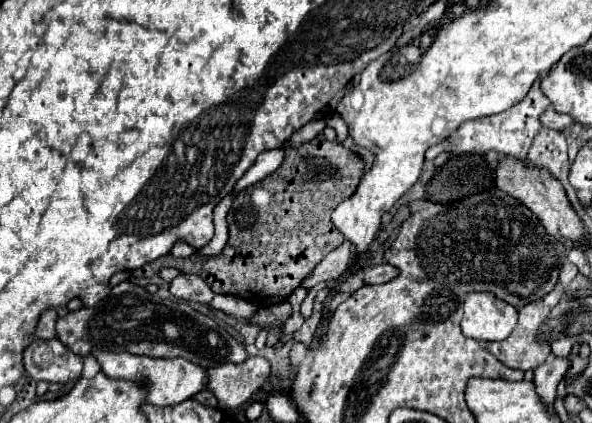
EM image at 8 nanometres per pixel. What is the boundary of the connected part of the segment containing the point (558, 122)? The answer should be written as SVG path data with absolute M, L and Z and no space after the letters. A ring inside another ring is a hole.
M547 109L547 111L543 113L541 123L543 123L545 127L549 127L549 129L559 129L559 131L575 125L575 121L571 121L569 115L561 115L561 113L553 111L553 109Z

